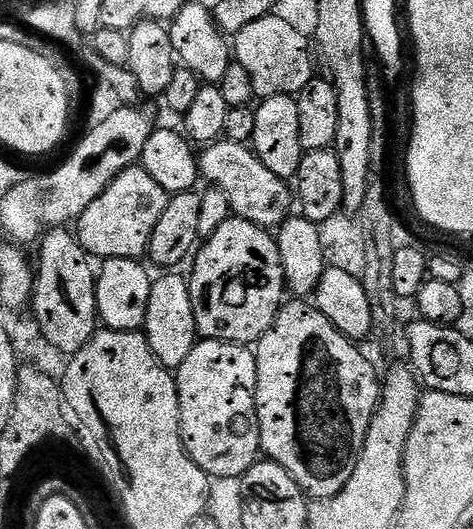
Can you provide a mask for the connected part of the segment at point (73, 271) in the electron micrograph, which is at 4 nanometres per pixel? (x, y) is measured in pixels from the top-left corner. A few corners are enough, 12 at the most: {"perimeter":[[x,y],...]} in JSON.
{"perimeter":[[65,227],[41,237],[30,309],[72,356],[98,328],[95,271]]}

